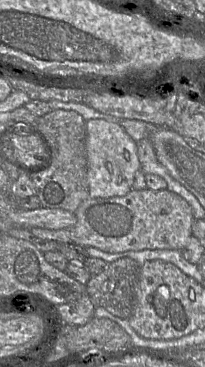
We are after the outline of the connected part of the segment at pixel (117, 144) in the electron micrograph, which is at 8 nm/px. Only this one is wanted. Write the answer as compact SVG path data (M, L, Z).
M90 119L86 125L87 182L90 198L122 197L133 189L137 171L141 169L136 142L117 123Z

